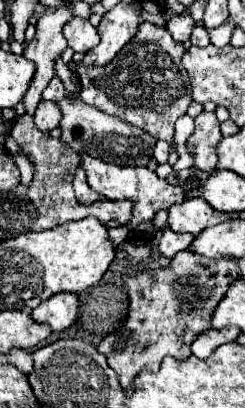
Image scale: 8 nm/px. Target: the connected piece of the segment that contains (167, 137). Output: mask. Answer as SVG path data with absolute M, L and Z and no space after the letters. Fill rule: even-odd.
M141 24L137 36L123 46L123 50L105 66L85 66L83 62L75 64L75 72L81 78L81 100L89 106L103 110L105 114L127 120L133 126L141 126L145 132L157 140L169 144L169 164L173 166L179 160L175 152L173 134L175 122L181 118L191 104L189 76L183 70L181 56L185 48L181 42L175 42L167 28L157 28ZM147 78L147 82L145 82Z

